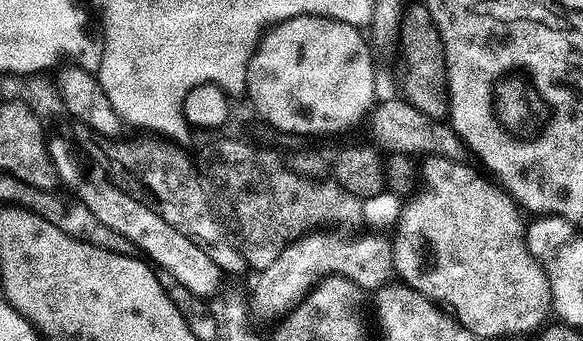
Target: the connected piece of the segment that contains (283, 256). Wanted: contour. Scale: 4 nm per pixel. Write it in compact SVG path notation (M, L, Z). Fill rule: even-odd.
M316 230L311 233L307 233L301 237L297 237L296 239L293 239L288 245L283 245L281 247L281 250L278 254L278 258L274 260L268 267L264 267L259 269L258 271L255 271L254 273L251 273L252 275L248 282L250 284L250 298L248 297L248 305L249 305L249 311L253 313L253 315L256 317L258 316L266 316L269 314L270 310L269 308L274 308L275 312L283 315L285 313L285 310L291 310L297 306L297 304L300 303L304 299L305 296L307 296L311 291L313 291L322 280L325 280L329 276L342 276L347 280L351 280L354 282L355 285L359 286L361 291L364 292L372 292L375 291L379 287L383 287L384 284L386 284L389 281L389 278L393 275L394 269L392 266L392 248L391 248L391 243L387 240L384 239L382 240L380 237L381 235L378 234L372 234L376 236L364 236L362 238L358 238L356 240L346 240L344 238L340 238L336 235L335 233L332 232L326 232L324 233L323 231Z

